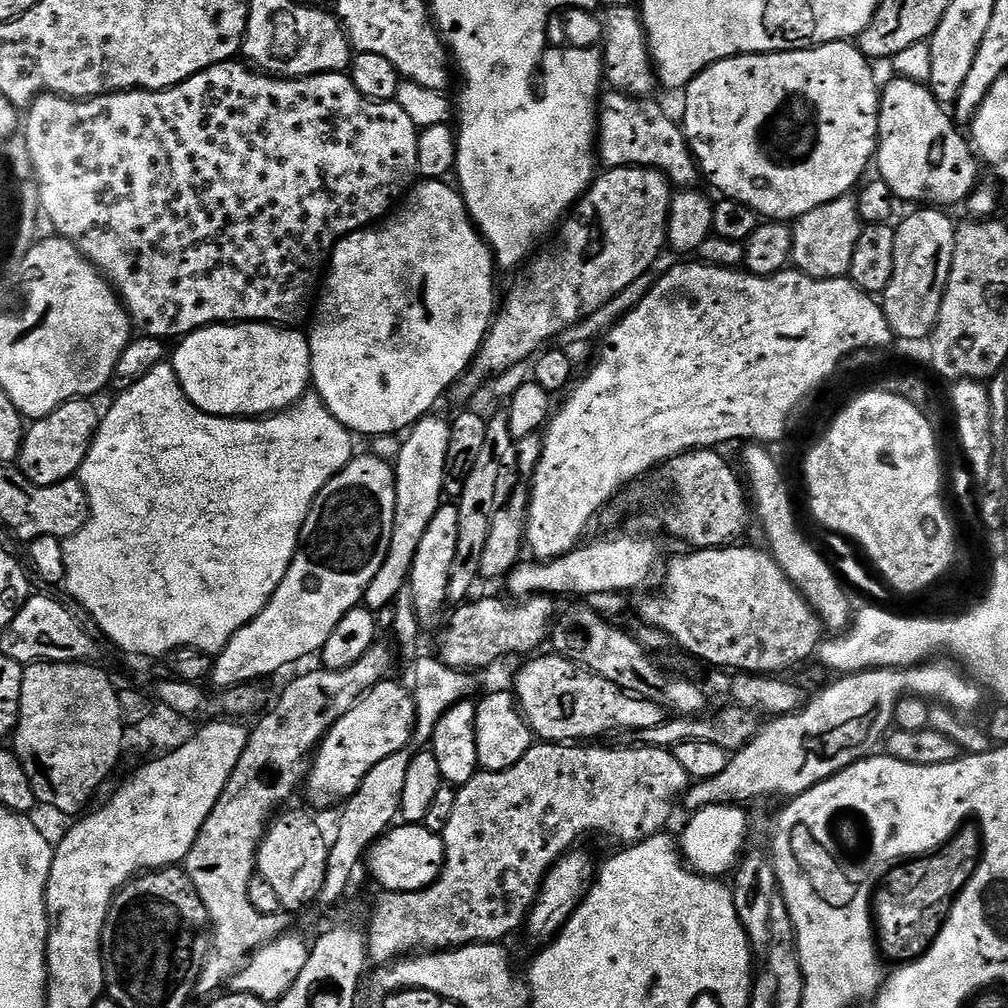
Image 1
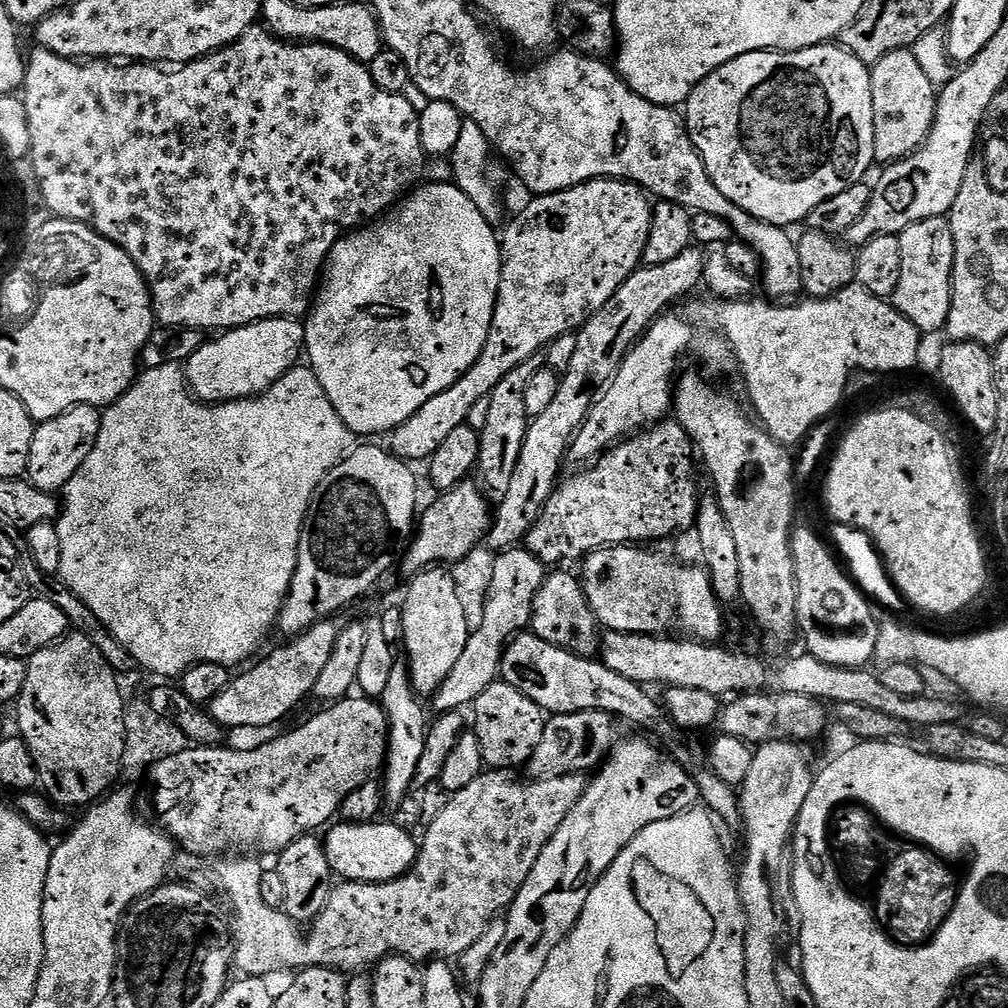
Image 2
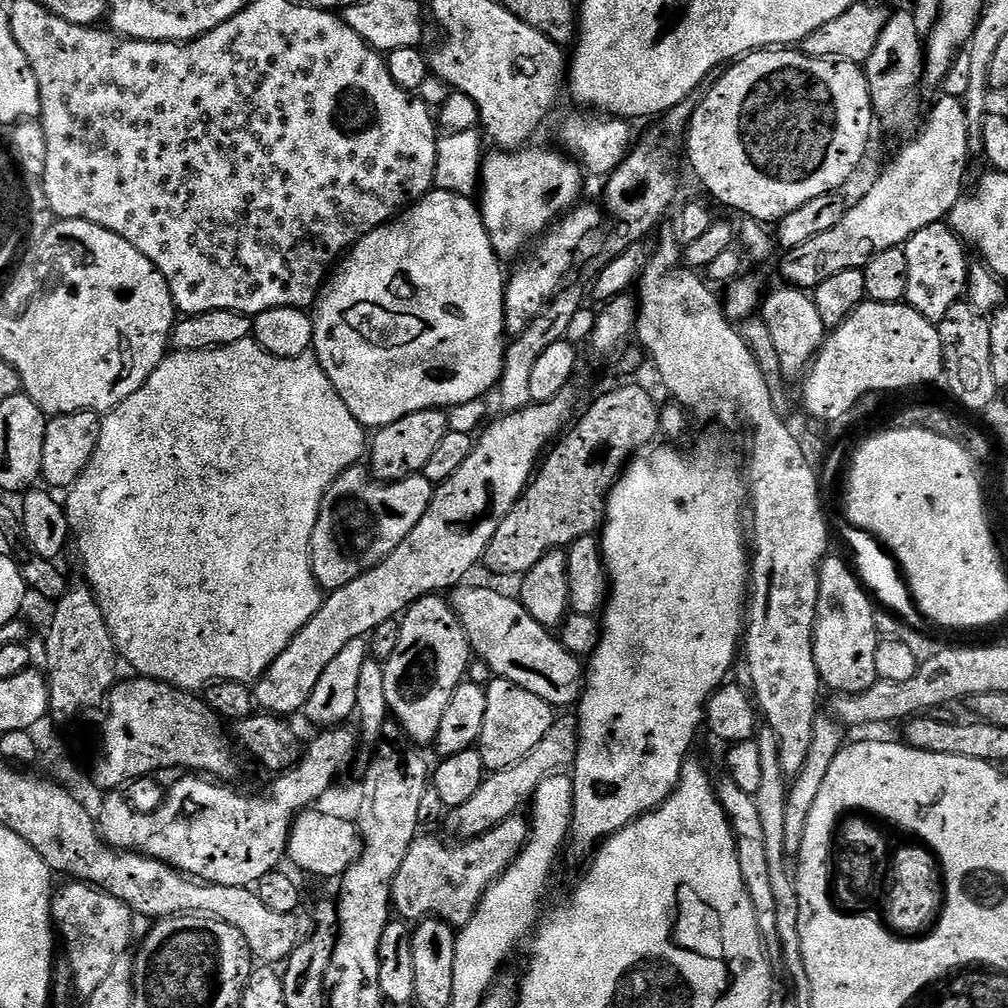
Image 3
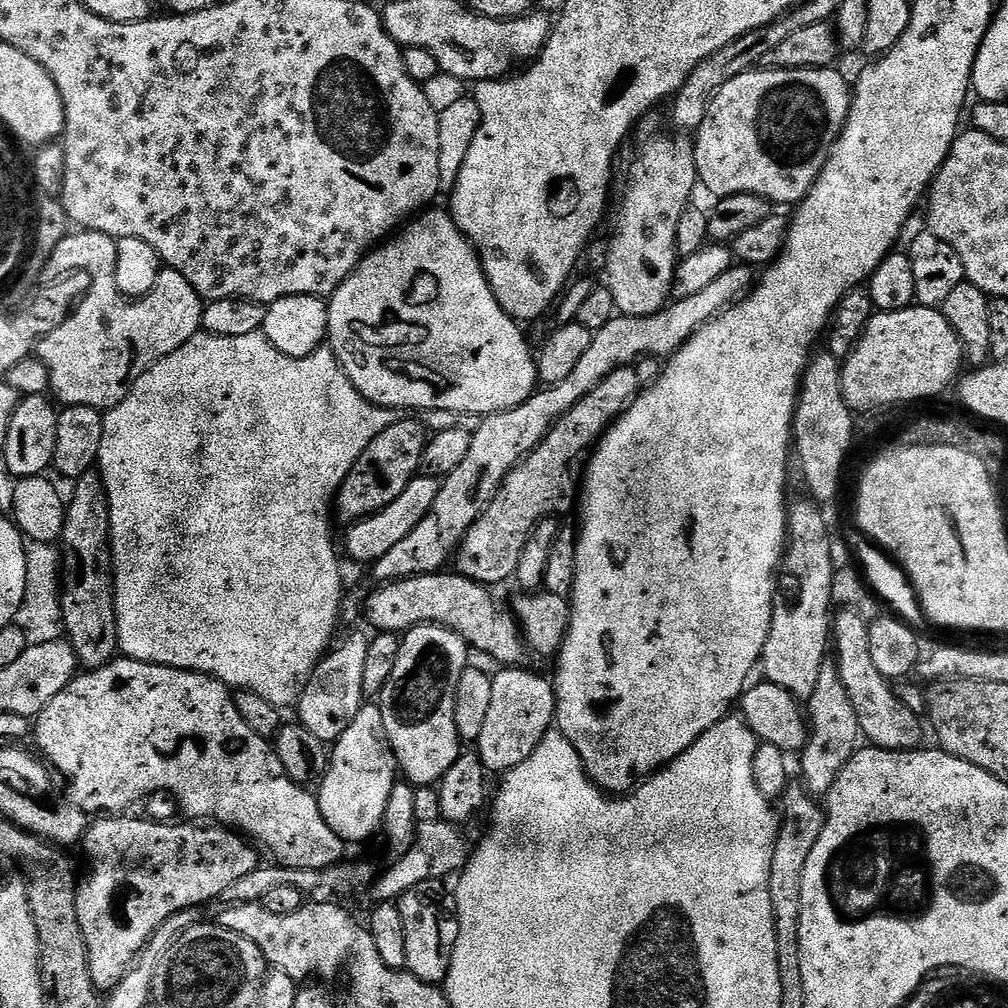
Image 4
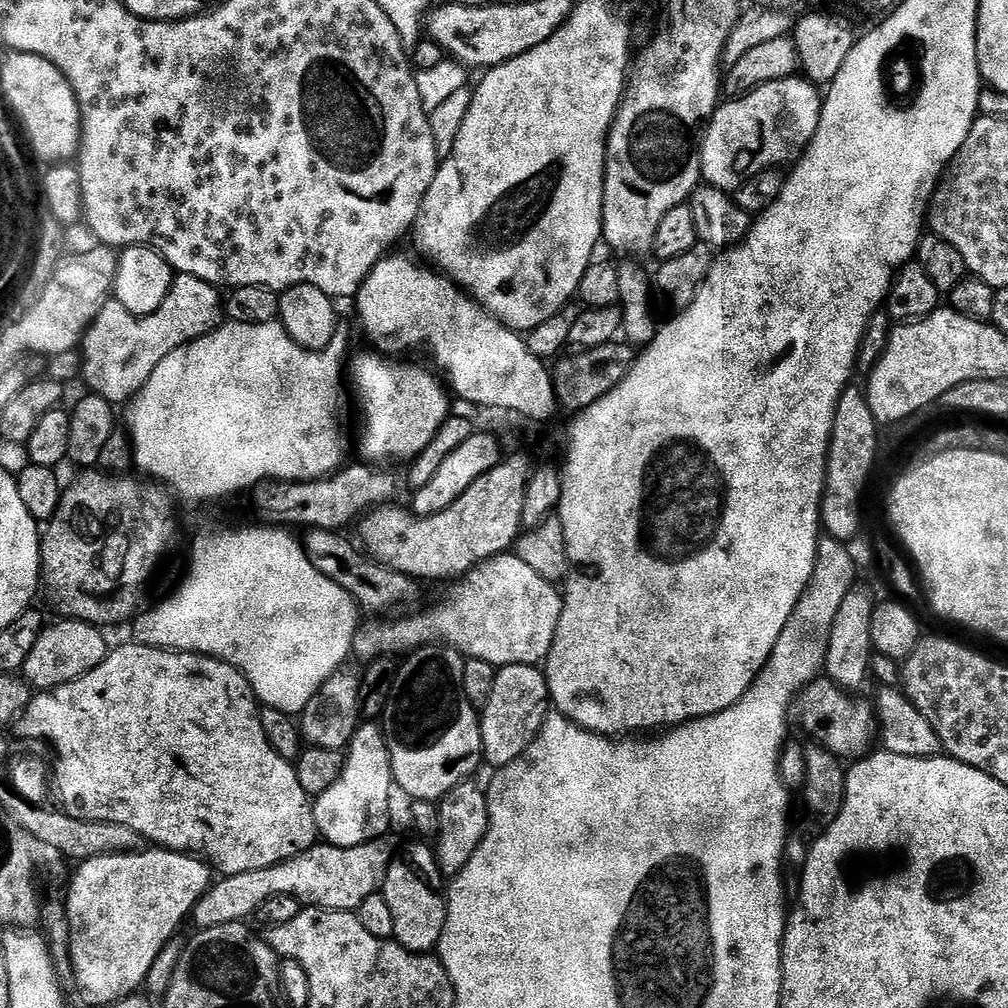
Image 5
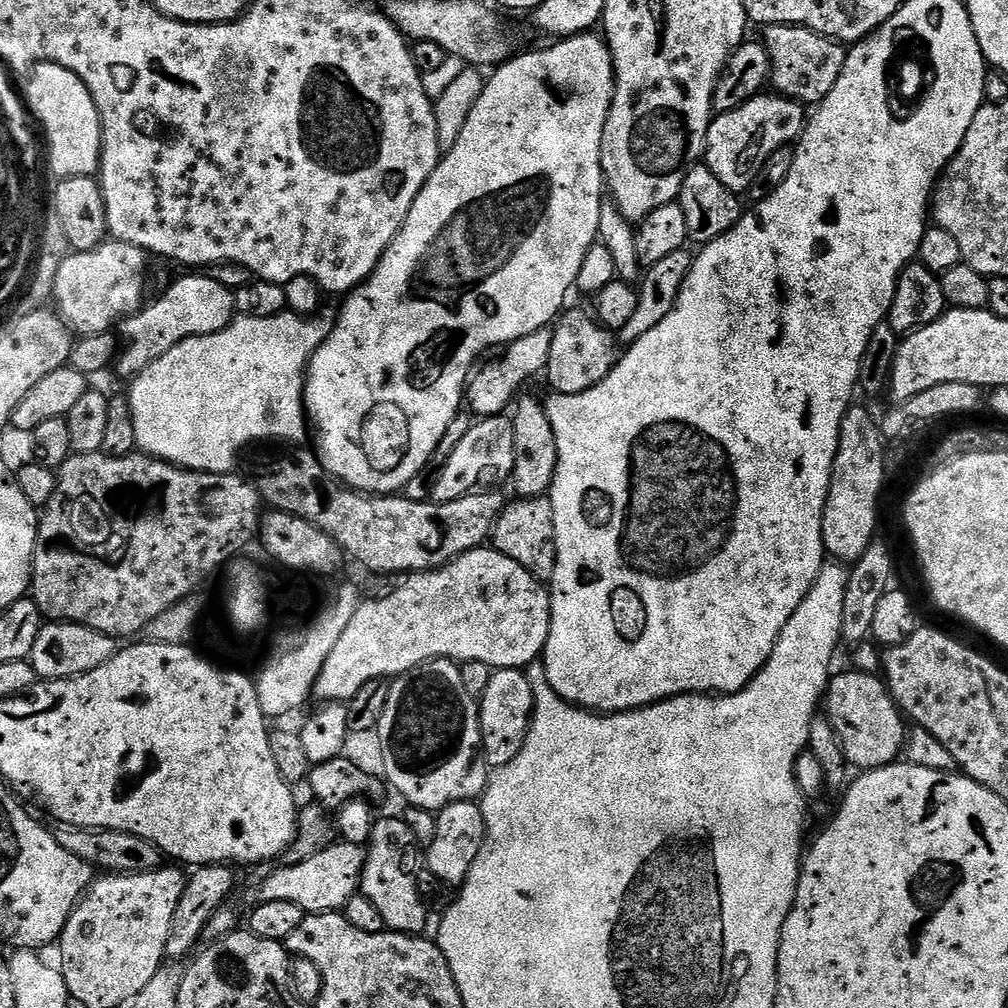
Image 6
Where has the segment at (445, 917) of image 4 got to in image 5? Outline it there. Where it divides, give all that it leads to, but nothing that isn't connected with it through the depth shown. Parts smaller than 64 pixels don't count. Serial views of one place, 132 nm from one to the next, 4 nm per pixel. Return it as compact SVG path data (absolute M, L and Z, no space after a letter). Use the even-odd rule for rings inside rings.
M418 842L408 853L401 855L394 860L388 877L384 879L382 894L386 898L386 903L390 906L392 917L394 918L394 939L397 944L401 944L406 950L419 952L421 954L432 954L437 951L440 939L444 933L444 927L448 921L448 898L446 895L446 877L440 870L440 862L436 859L435 851L431 847L427 848L427 843Z

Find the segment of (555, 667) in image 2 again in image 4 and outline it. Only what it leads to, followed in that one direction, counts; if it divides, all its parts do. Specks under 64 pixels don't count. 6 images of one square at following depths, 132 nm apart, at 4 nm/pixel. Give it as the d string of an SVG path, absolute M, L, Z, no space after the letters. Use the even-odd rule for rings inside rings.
M441 570L381 583L362 604L362 612L376 627L377 633L403 634L420 624L439 624L441 628L449 628L458 634L475 651L477 648L482 655L497 660L497 665L523 665L526 641L519 623L515 615L509 609L507 612L488 592L491 591L485 585L461 576L455 570Z

